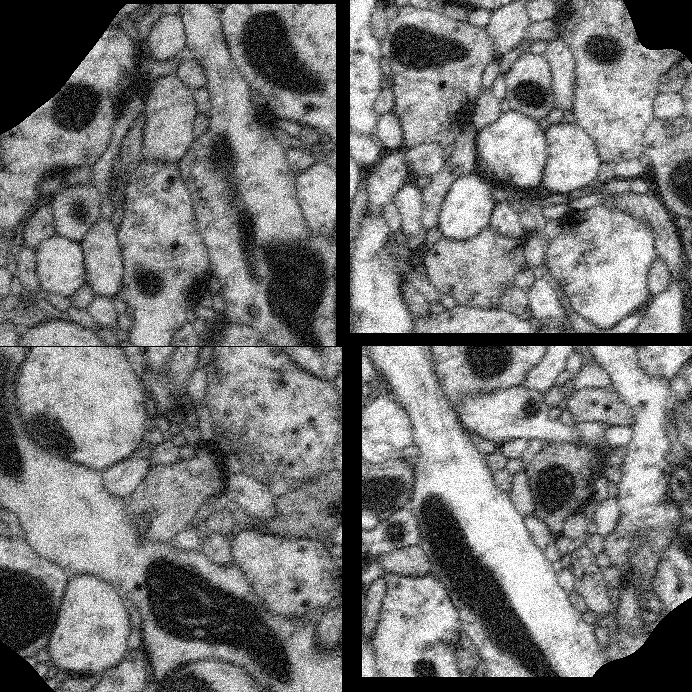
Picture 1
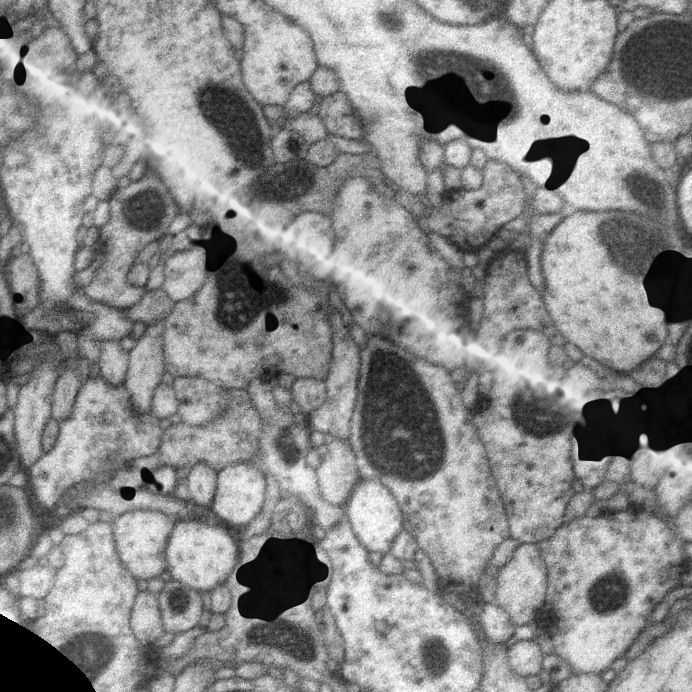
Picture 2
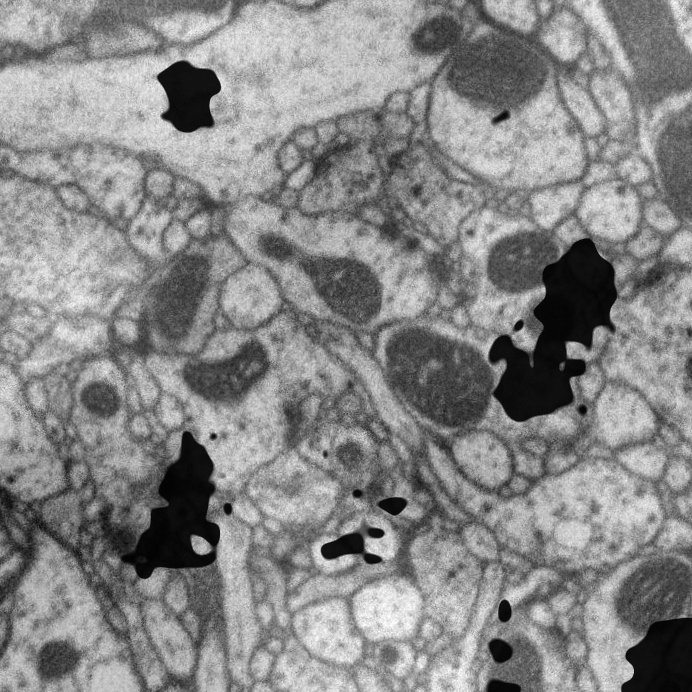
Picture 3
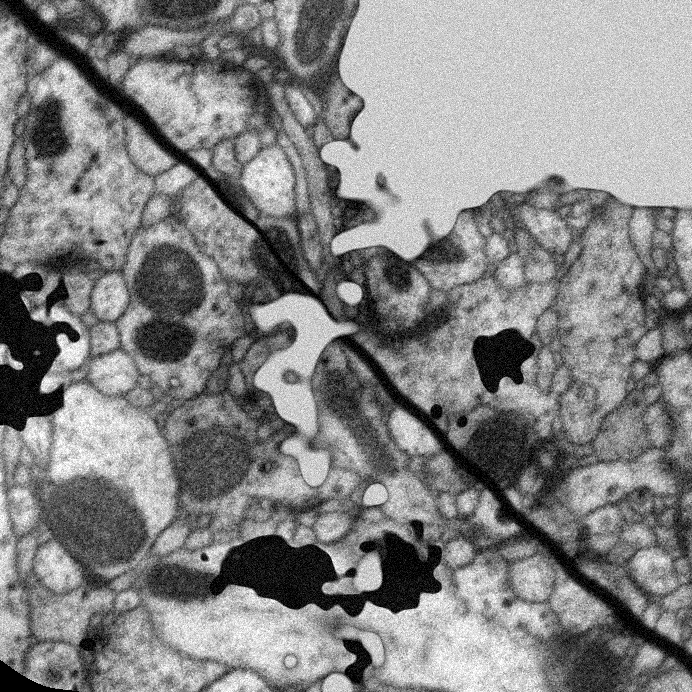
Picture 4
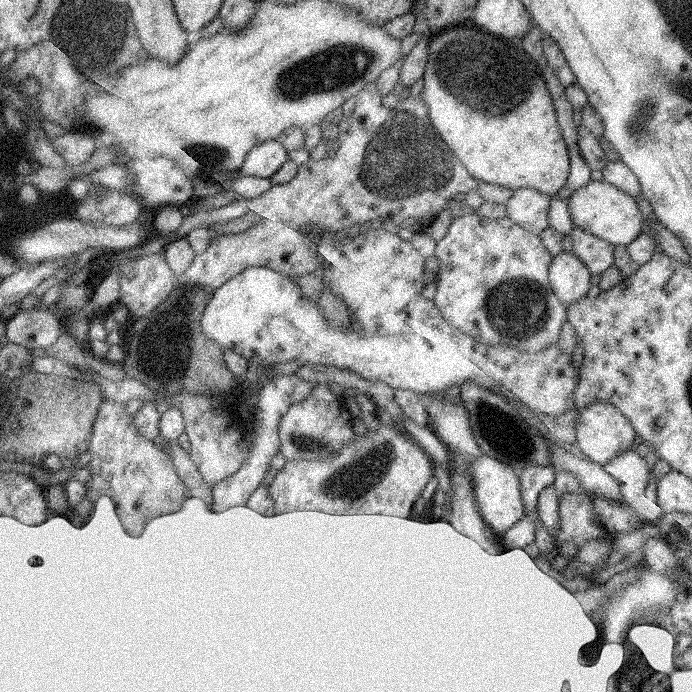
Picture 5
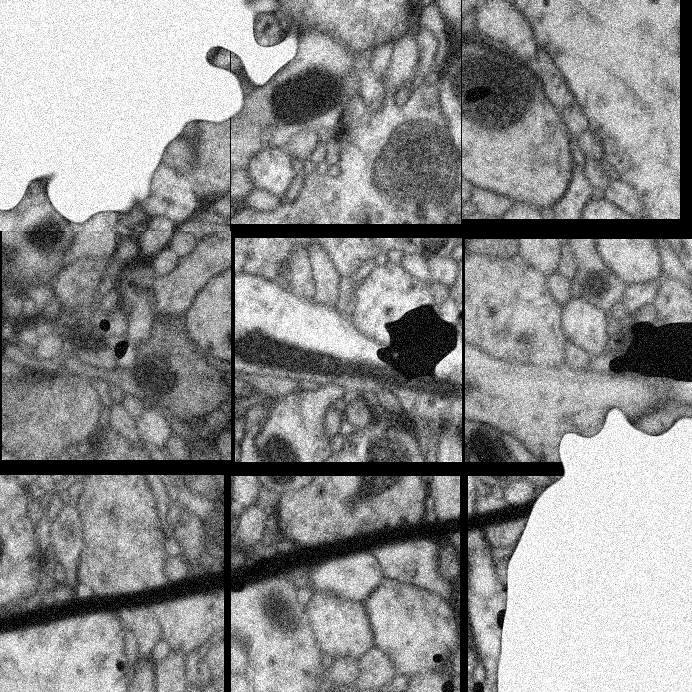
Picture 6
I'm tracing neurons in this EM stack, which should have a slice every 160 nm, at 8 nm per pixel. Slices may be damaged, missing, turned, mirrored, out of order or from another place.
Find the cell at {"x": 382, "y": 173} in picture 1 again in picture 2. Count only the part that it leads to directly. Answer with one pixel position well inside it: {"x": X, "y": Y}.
{"x": 337, "y": 473}

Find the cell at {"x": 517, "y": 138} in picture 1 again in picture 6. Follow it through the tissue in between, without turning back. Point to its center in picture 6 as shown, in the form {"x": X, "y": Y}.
{"x": 416, "y": 628}

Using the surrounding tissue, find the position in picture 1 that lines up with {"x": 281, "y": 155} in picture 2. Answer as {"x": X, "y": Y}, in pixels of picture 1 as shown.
{"x": 412, "y": 520}

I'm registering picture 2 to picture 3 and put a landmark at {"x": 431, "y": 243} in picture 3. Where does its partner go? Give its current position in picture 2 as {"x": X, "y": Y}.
{"x": 470, "y": 328}

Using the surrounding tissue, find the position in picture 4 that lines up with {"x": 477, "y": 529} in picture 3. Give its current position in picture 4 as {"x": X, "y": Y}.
{"x": 300, "y": 133}

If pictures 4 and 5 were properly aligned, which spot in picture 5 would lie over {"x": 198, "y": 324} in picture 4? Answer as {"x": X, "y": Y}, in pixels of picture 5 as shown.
{"x": 482, "y": 282}

